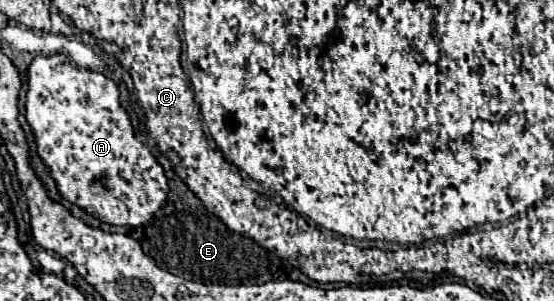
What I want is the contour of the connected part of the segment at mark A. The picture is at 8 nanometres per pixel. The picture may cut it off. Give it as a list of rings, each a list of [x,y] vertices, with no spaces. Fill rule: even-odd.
[[[64,54],[38,56],[28,68],[28,100],[26,120],[36,134],[38,154],[50,168],[58,184],[58,192],[88,214],[114,226],[140,226],[164,206],[168,198],[168,182],[162,166],[152,152],[136,140],[130,118],[120,106],[118,86],[100,72],[78,68]]]

